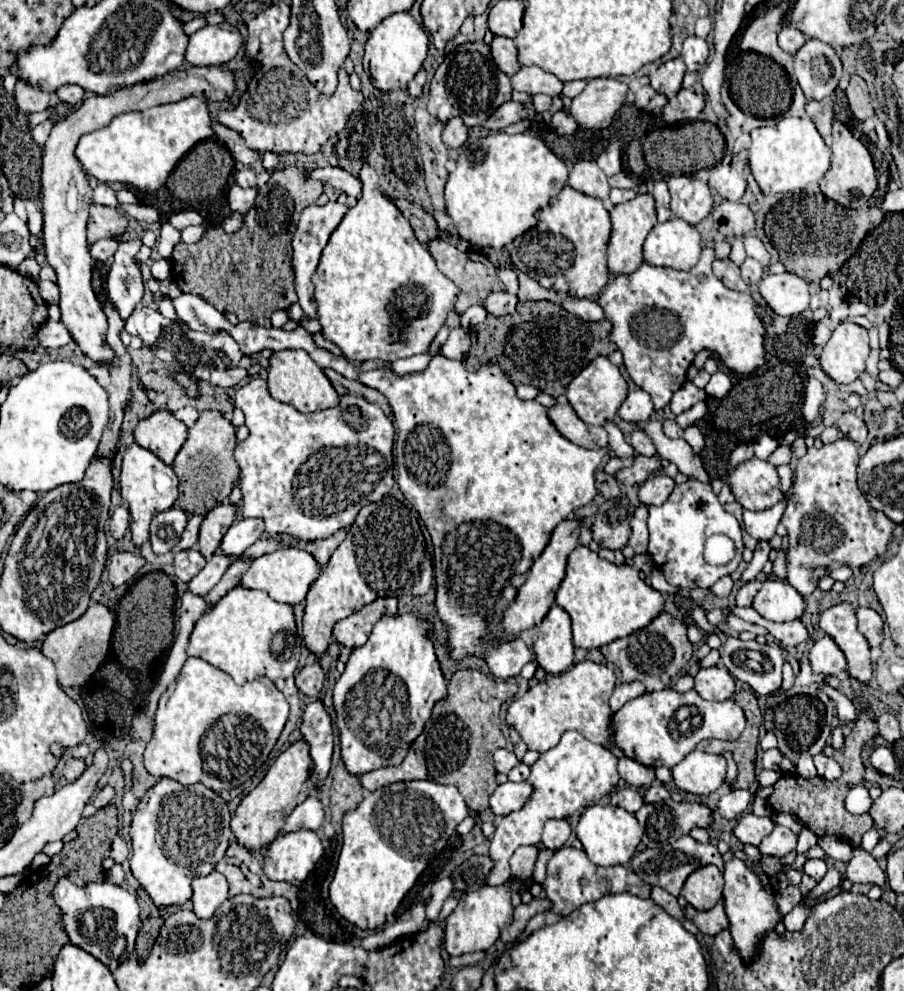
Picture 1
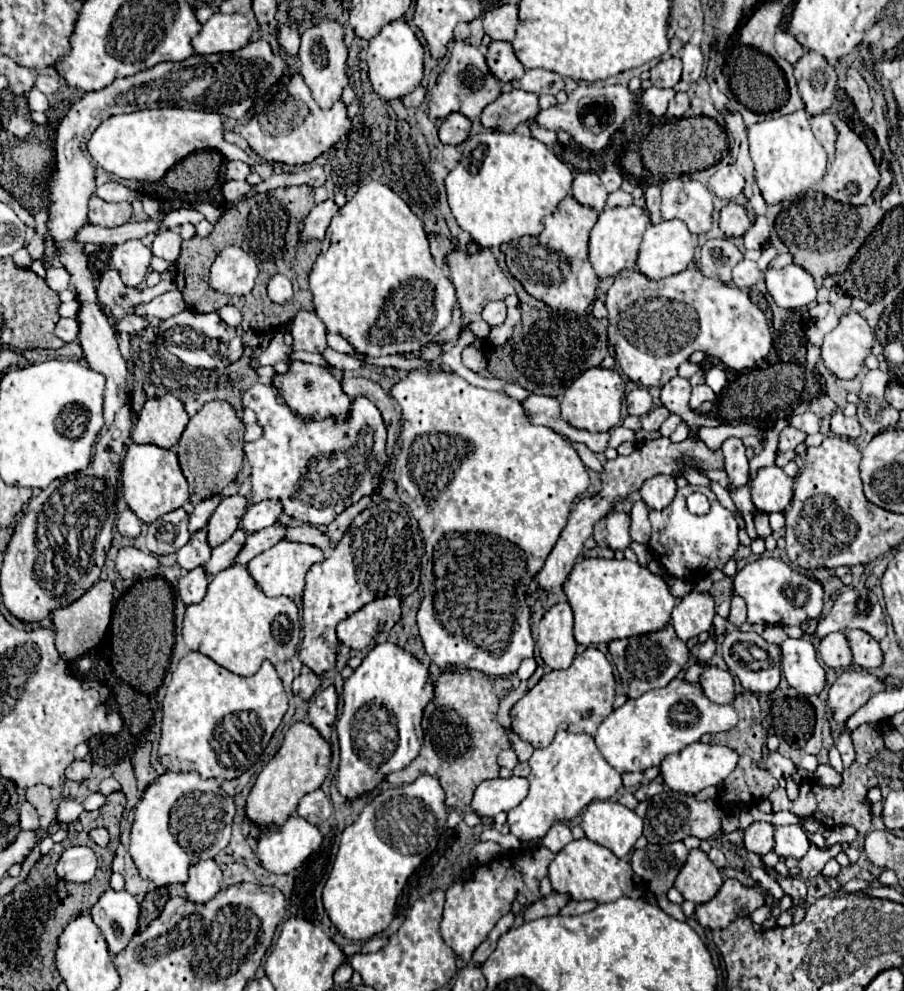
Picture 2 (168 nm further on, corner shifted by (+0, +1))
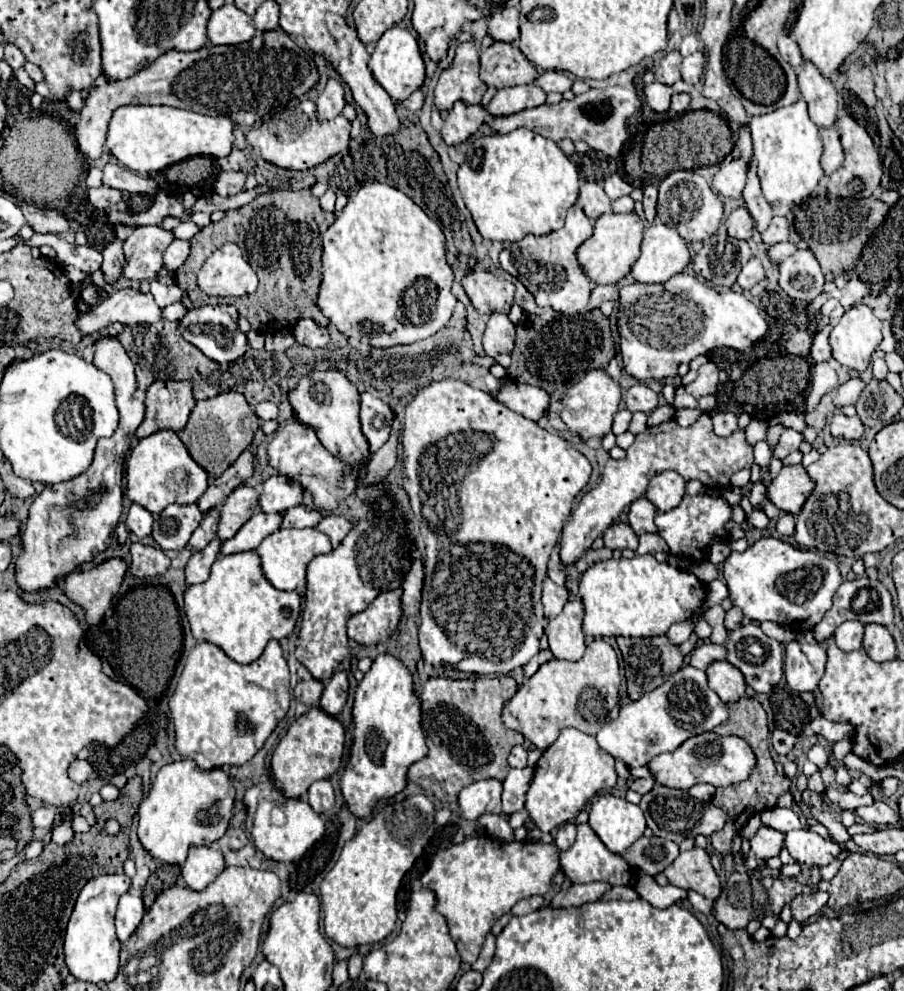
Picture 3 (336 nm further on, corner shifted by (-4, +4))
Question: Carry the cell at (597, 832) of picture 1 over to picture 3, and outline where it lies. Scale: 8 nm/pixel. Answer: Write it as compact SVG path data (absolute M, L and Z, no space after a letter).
M600 795L590 805L590 827L612 853L622 855L642 837L646 819L638 805L614 795Z

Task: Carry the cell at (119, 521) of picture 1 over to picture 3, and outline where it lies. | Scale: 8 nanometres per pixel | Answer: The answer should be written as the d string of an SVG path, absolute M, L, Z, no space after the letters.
M134 503L126 515L126 525L136 537L146 537L152 533L152 515Z

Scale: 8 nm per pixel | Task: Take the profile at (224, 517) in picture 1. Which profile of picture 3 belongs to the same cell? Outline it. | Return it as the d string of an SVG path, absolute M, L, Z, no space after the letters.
M252 487L234 489L224 505L220 507L220 523L218 523L218 539L228 541L238 533L238 529L254 515L258 509L258 495Z

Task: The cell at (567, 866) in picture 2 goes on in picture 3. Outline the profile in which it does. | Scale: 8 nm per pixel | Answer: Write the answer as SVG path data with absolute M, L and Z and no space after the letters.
M588 823L578 825L578 837L576 837L574 845L568 851L560 853L560 867L572 883L604 881L614 887L614 885L632 885L636 879L634 869L628 865L628 861L622 855L608 851L608 847L604 847L604 843L600 843L598 835L592 831L592 827Z

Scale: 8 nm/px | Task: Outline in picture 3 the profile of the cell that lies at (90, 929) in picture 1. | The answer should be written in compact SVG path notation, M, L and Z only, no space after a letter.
M124 893L120 897L118 909L116 909L116 935L120 939L120 943L124 943L138 927L142 915L144 915L144 903L142 897L134 895L134 893Z

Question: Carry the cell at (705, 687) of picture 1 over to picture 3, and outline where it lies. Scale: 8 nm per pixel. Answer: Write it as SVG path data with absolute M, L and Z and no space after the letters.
M716 661L706 669L708 675L708 685L724 703L736 703L738 699L744 697L744 675L732 667L728 661Z

